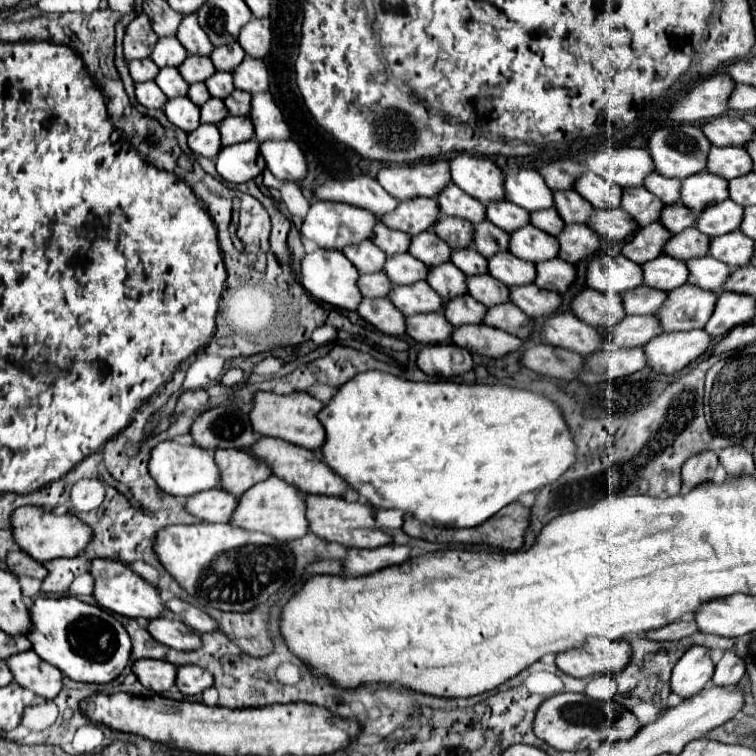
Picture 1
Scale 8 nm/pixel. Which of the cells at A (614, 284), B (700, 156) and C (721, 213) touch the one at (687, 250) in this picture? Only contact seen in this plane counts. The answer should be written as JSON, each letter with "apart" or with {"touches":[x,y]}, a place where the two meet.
{"A":"apart","B":"apart","C":{"touches":[701,232]}}

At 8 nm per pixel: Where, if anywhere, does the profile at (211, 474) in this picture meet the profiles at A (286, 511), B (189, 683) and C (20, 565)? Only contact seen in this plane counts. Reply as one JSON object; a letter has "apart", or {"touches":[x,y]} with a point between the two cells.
{"A":"apart","B":"apart","C":"apart"}

